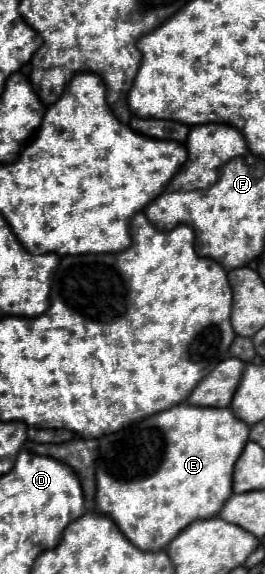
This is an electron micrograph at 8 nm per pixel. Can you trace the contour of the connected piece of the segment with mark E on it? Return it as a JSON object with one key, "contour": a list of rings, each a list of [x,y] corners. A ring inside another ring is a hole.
{"contour":[[[175,405],[129,425],[119,433],[99,439],[95,511],[109,515],[121,533],[143,551],[165,549],[189,523],[219,515],[233,493],[233,467],[249,441],[249,425],[233,415],[229,407]]]}

